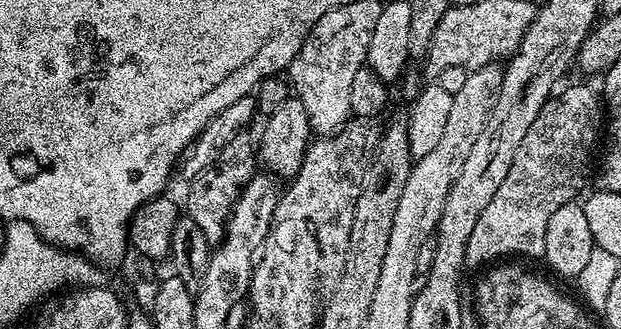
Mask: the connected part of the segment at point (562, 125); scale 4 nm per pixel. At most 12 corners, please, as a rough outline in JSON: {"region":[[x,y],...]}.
{"region":[[572,85],[546,101],[476,219],[467,266],[543,256],[586,185],[603,119]]}

